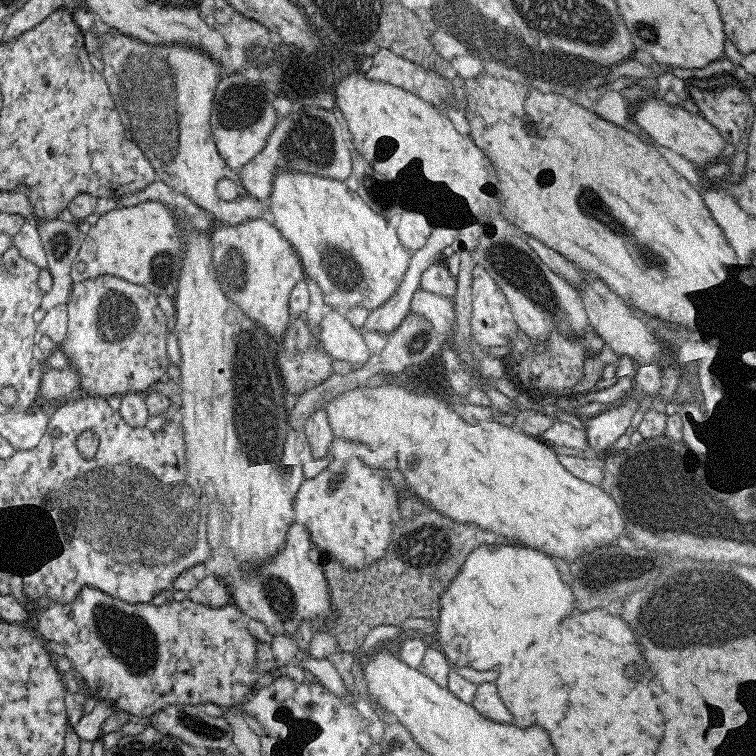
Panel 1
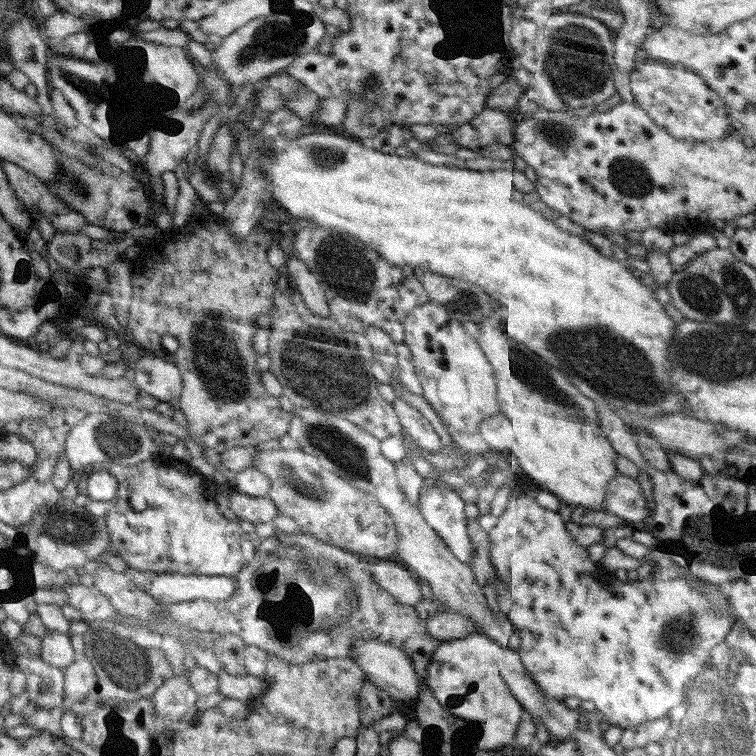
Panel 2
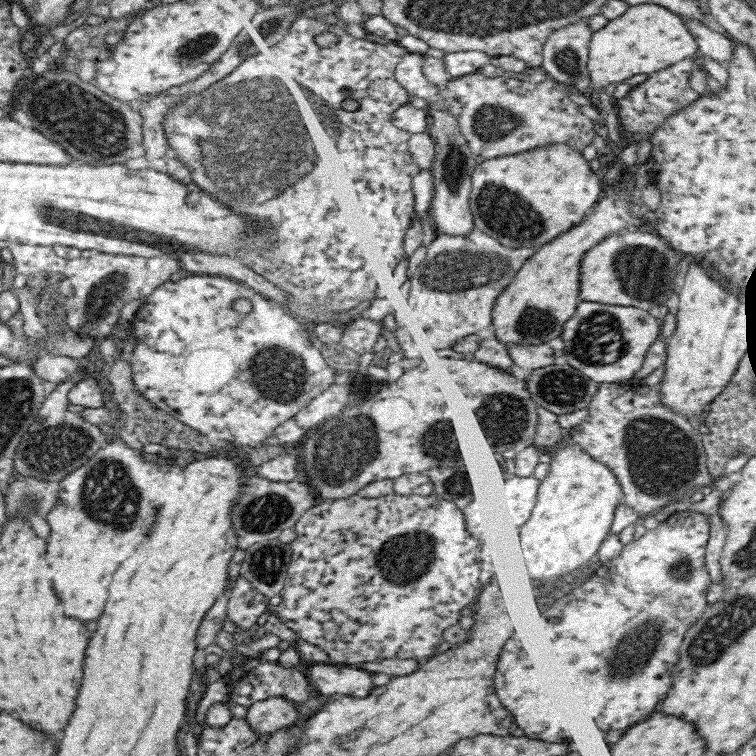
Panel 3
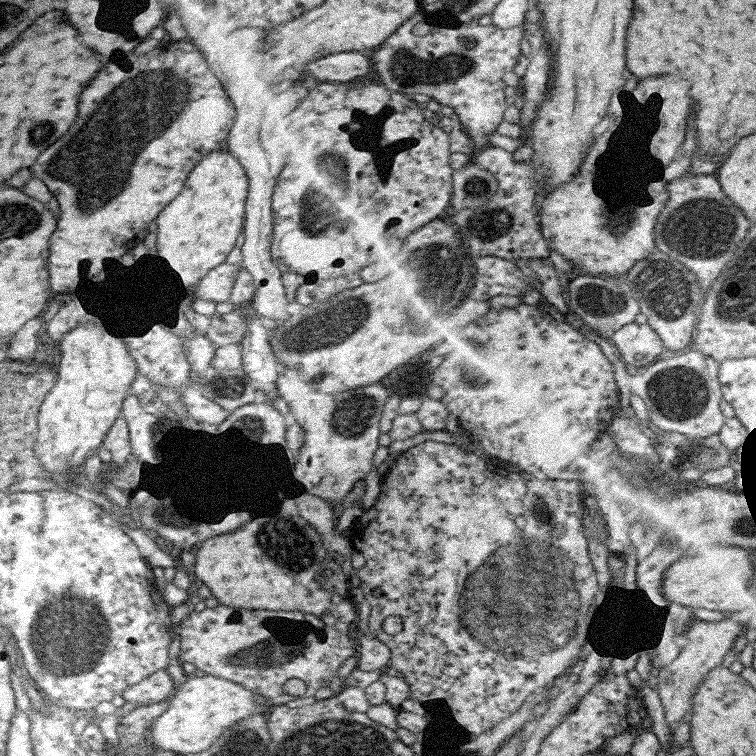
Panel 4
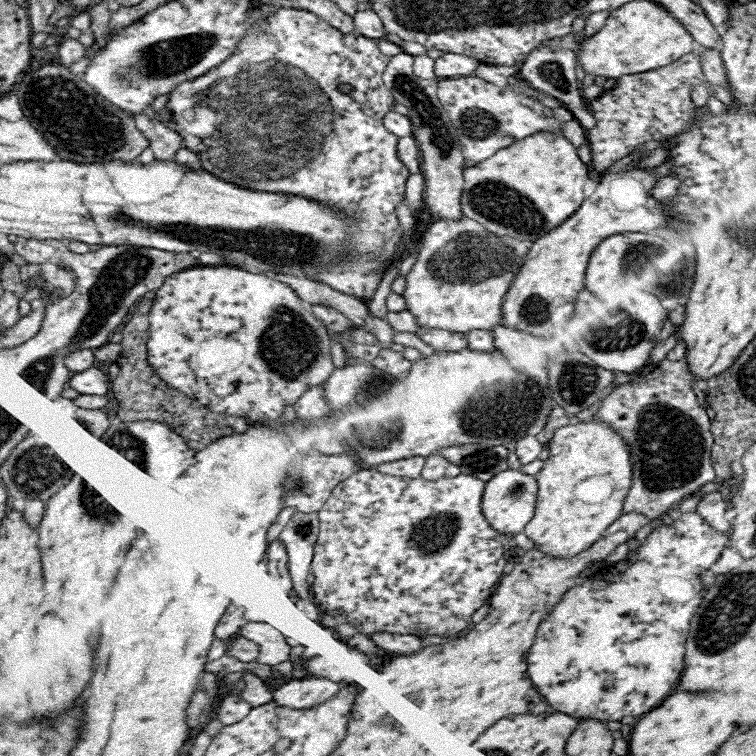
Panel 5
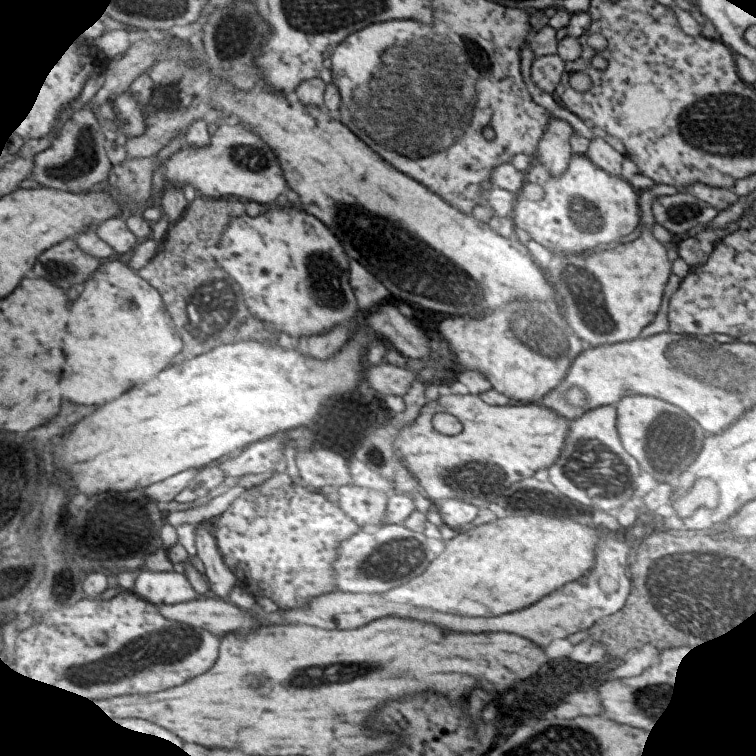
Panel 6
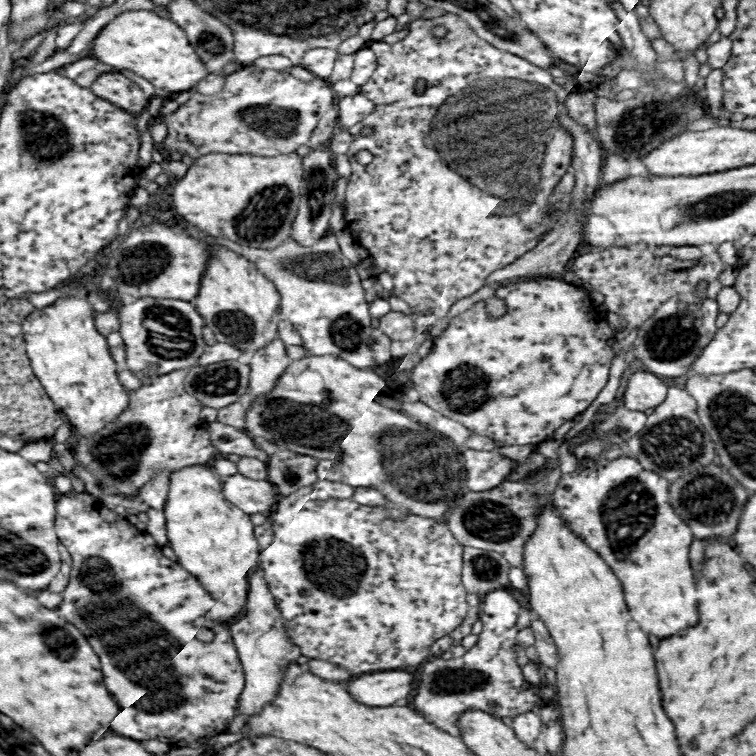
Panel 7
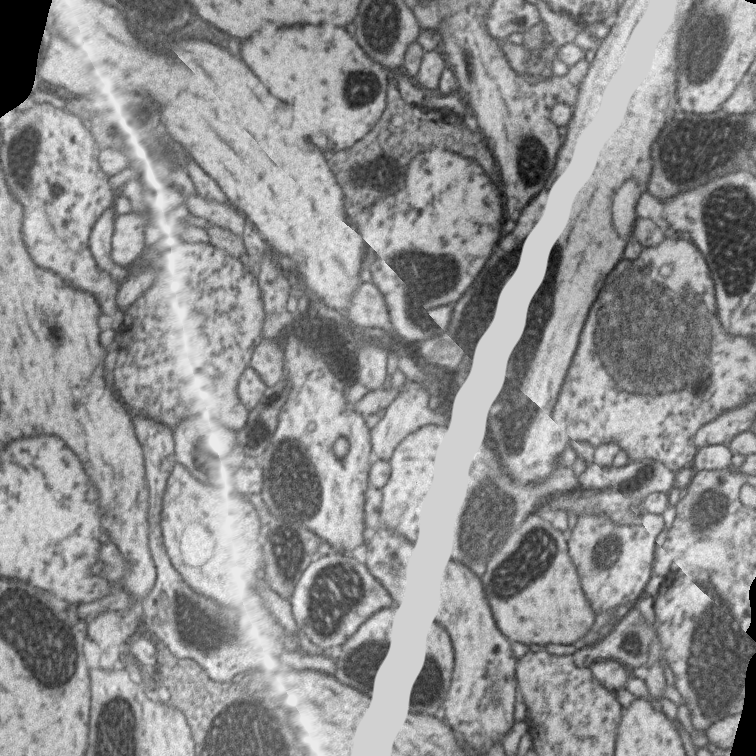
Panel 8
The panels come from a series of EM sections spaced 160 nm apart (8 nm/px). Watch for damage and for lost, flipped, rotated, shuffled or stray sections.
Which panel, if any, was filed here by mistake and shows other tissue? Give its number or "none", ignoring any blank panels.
2

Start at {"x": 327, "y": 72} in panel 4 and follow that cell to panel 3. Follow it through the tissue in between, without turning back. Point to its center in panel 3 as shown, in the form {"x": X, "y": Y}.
{"x": 330, "y": 680}

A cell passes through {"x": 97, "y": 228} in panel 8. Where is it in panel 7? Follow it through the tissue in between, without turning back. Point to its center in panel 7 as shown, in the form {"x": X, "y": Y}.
{"x": 486, "y": 736}

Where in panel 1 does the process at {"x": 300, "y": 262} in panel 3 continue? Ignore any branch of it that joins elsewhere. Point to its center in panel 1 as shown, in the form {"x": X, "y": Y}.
{"x": 128, "y": 523}

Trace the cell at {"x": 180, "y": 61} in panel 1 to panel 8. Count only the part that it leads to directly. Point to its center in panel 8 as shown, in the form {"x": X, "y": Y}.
{"x": 479, "y": 702}

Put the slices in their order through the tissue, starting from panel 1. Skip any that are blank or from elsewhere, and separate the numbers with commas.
1, 6, 8, 5, 3, 7, 4

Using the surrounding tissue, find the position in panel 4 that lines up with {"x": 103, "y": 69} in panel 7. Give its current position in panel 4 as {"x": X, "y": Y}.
{"x": 131, "y": 709}

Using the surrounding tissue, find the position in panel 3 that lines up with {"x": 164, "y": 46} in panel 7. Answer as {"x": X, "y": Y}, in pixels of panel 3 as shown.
{"x": 610, "y": 49}

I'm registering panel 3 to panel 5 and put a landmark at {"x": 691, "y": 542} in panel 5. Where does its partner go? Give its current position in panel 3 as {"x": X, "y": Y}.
{"x": 686, "y": 553}

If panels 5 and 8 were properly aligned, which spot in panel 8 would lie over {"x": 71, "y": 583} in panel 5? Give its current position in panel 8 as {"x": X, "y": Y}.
{"x": 269, "y": 35}

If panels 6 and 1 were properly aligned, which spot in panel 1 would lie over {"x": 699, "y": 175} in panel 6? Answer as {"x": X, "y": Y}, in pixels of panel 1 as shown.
{"x": 12, "y": 247}

